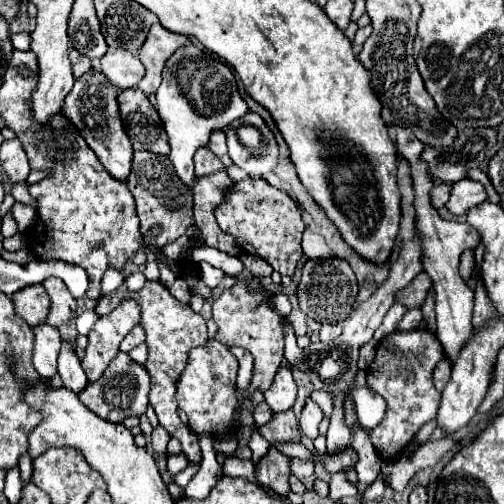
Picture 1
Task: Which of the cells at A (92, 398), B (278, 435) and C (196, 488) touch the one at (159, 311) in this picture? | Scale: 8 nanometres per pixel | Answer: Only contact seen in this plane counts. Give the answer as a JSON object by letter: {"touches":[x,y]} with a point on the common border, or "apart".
{"A":{"touches":[150,382]},"B":"apart","C":{"touches":[200,449]}}

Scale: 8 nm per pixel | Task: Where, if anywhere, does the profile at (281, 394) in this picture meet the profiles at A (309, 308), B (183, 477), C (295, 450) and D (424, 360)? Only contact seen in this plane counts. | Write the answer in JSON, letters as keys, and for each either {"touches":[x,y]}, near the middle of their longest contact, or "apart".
{"A":"apart","B":"apart","C":"apart","D":"apart"}

